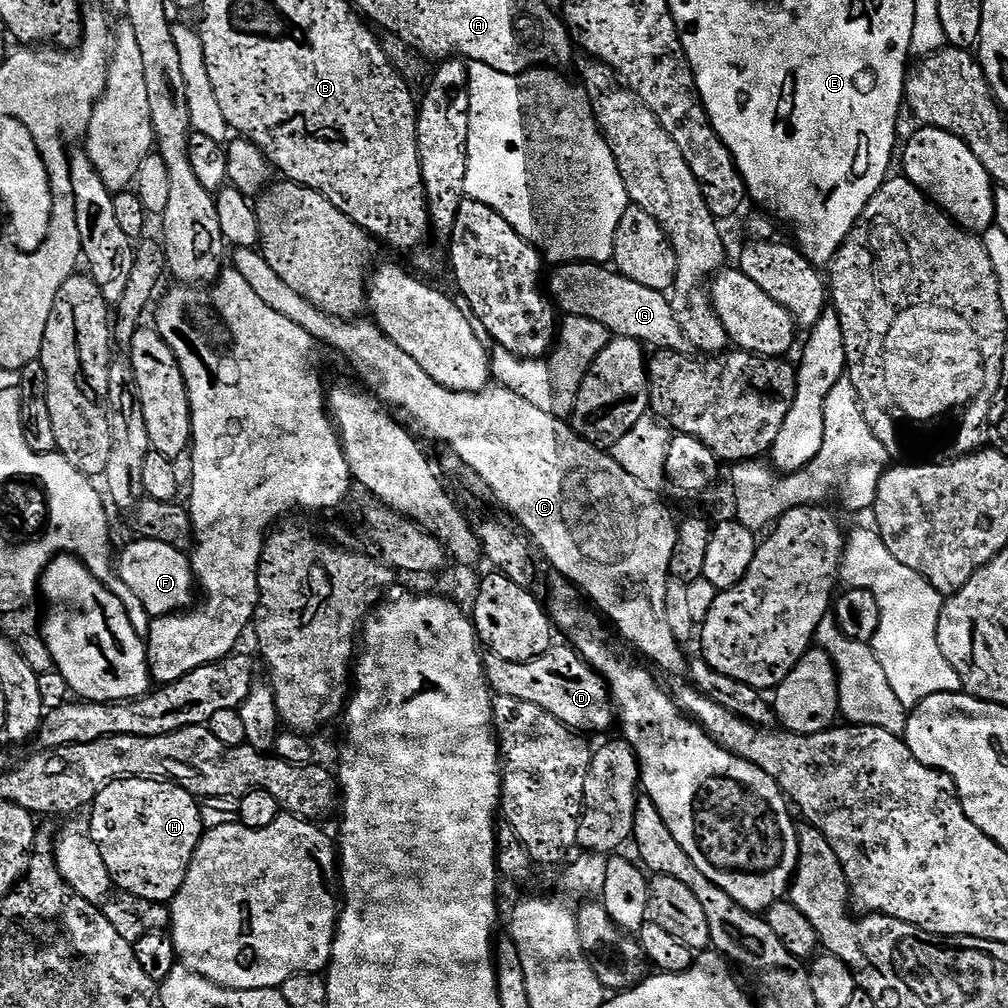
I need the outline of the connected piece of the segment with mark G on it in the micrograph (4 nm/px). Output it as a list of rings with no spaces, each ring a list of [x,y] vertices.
[[[600,262],[561,264],[564,264],[561,268],[553,270],[552,277],[551,272],[547,277],[546,292],[564,316],[585,316],[606,326],[613,337],[625,336],[645,346],[653,344],[651,347],[656,350],[693,351],[682,326],[678,326],[678,318],[674,318],[672,301],[665,293],[650,290],[650,286],[642,286],[639,282],[630,282],[630,278]]]

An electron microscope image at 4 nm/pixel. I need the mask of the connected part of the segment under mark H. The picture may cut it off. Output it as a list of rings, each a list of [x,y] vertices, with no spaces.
[[[130,776],[103,788],[90,805],[91,812],[90,835],[98,850],[102,850],[102,862],[106,862],[106,870],[110,870],[113,885],[121,892],[159,904],[168,904],[176,897],[182,882],[186,882],[194,850],[206,831],[201,801],[170,780],[143,780]]]

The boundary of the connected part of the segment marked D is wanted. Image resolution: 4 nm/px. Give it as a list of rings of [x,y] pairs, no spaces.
[[[553,643],[546,654],[530,662],[506,662],[506,658],[485,655],[484,674],[488,678],[488,686],[493,693],[501,696],[522,698],[522,702],[542,706],[546,714],[554,714],[558,722],[581,734],[604,732],[617,719],[608,683],[583,660],[575,648],[564,644]]]

